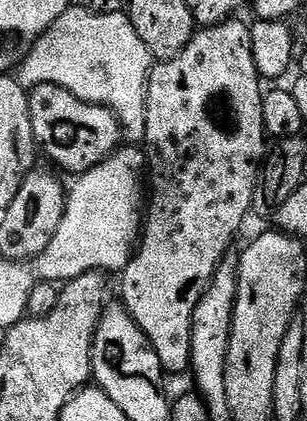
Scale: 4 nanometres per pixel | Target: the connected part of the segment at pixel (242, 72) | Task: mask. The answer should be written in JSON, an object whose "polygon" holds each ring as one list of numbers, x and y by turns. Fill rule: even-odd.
{"polygon":[[229,19,221,25,209,25,201,28,190,39,190,43,178,55,169,61,153,64,152,74,148,77,148,98,146,99,146,135,143,144,146,148,146,169,150,174,150,204,146,209,146,220,142,225,142,236,138,248,132,254,128,266,119,274,120,297,125,311,138,323,138,327,150,339,150,347,158,351,158,359,162,363,165,374,187,374,190,369,190,335,194,323,194,307,198,307,198,299,210,287,216,274,216,268,229,256,232,240,240,233,244,220,252,213,252,200,256,194,256,183,260,179,260,166,266,152,266,134,264,120,262,119,262,103,265,90,262,86,260,72,254,67,254,51,252,50,252,31,247,24,243,25,240,19]]}

